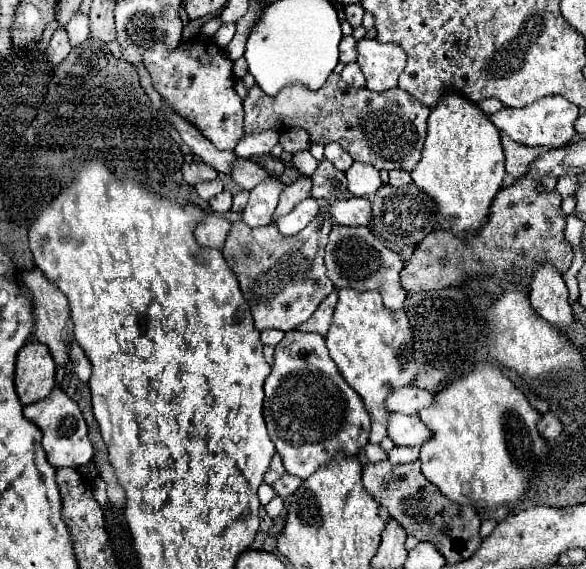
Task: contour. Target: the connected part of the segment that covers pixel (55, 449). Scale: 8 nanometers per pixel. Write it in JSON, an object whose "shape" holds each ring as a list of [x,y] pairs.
{"shape":[[[55,388],[45,400],[25,406],[23,414],[43,432],[43,450],[53,468],[79,468],[93,458],[93,446],[87,438],[87,424],[83,414],[63,390]]]}

